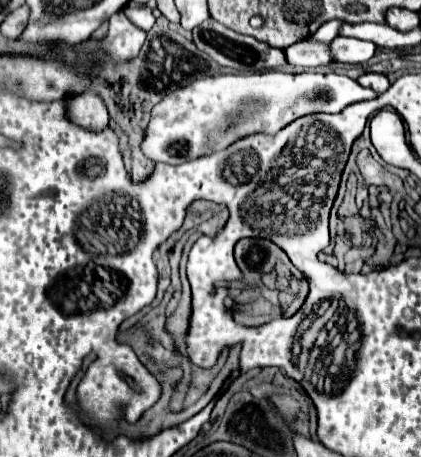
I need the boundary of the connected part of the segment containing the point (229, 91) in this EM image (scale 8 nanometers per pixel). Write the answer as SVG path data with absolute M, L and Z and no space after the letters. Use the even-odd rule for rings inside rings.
M264 71L252 75L214 75L202 77L188 87L166 95L152 109L146 135L142 139L142 153L158 163L180 165L214 151L222 151L234 141L266 133L276 135L292 121L310 113L340 113L344 107L374 99L376 93L358 85L354 79L336 73L280 73Z

